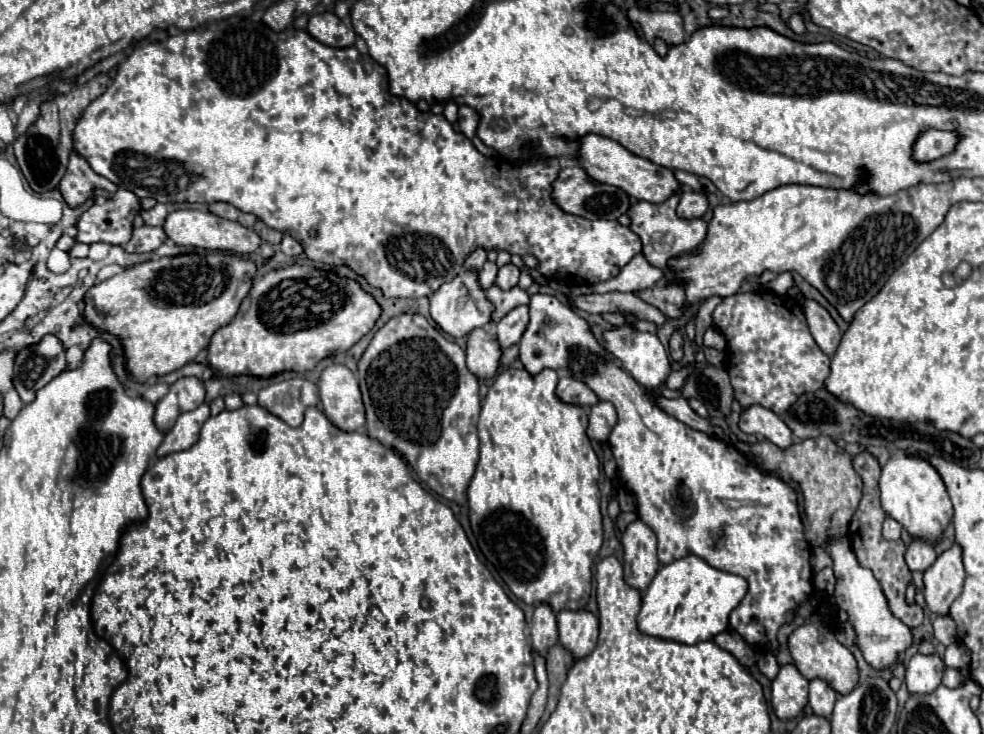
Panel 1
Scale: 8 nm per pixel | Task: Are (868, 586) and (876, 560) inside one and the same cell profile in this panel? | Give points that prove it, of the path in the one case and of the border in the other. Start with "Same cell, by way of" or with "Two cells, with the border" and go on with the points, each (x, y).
Two cells, with the border (846, 535), (852, 542), (853, 550), (861, 566), (870, 568), (875, 578), (879, 581), (891, 614), (913, 630)

